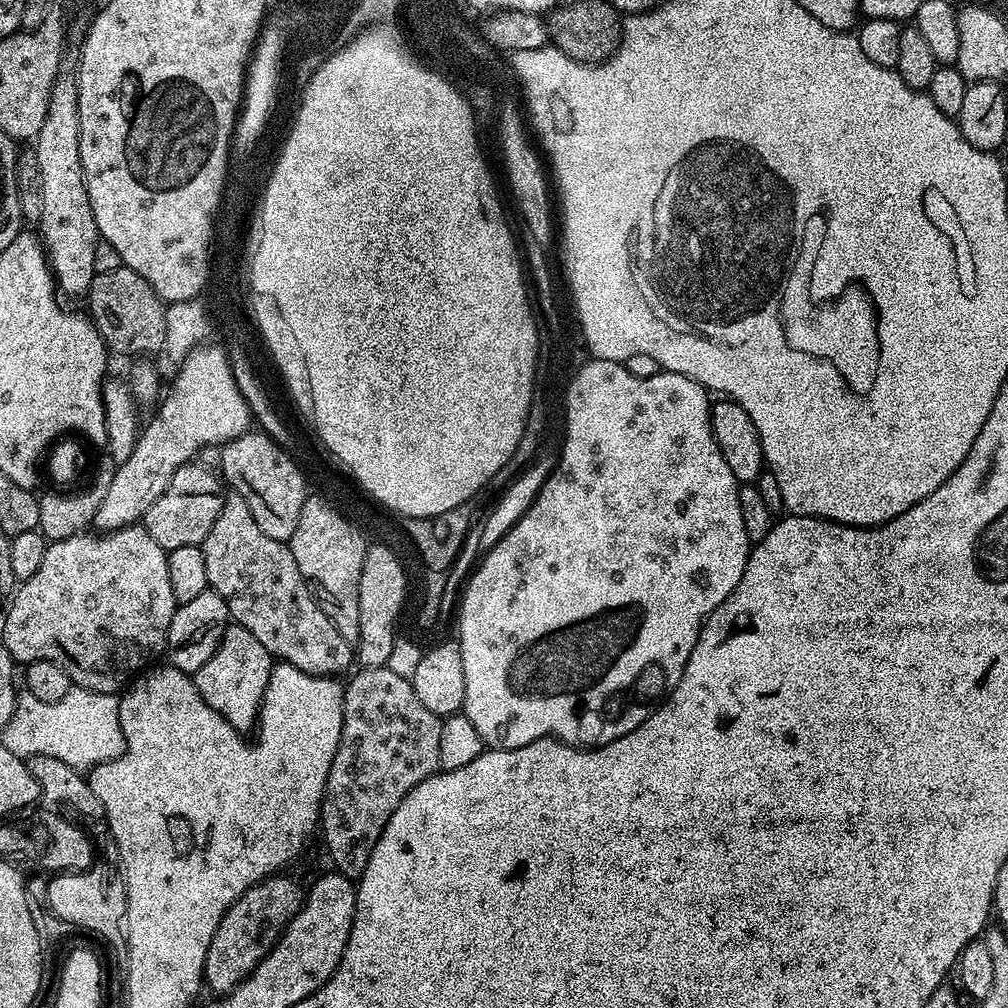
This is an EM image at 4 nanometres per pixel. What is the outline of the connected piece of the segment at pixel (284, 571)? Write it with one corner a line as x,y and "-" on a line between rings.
237,492
225,495
222,510
202,547
209,589
224,599
229,617
246,626
273,658
303,672
333,678
354,664
353,645
338,634
334,622
320,609
287,543
262,534
250,506

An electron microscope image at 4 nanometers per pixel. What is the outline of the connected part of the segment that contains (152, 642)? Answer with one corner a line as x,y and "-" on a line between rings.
132,524
129,528
119,528
113,532
100,532
96,536
88,536
92,534
81,534
71,536
70,538
62,538
61,540
51,541
46,550
45,556
42,558
41,564
29,580
23,581
11,593
12,605
8,608
8,613
4,616
4,636
2,643
6,646
6,650
13,658
17,665
27,666
45,660
46,662
54,662
58,666
62,666
62,670
66,670
66,674
72,679
73,685
78,688
89,688
95,692
111,692
119,693
143,669
145,666
151,665
156,655
163,653
168,646
168,631
170,630
170,622
174,618
177,610
176,599
174,598
174,590
170,587
170,570
168,569
168,553
164,551
162,546
158,546
158,542
154,542
154,538
150,538
150,534
140,524

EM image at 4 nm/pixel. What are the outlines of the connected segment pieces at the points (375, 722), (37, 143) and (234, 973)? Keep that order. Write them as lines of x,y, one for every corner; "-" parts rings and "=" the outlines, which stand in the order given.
387,666
361,667
359,671
352,681
344,684
342,738
338,742
334,762
330,762
330,774
326,778
318,825
322,836
324,832
323,851
334,862
335,871
353,882
359,881
360,875
366,870
366,862
370,862
370,854
374,854
374,846
378,846
378,838
386,822
390,822
394,810
398,810
402,798
406,798
406,794
410,794
418,782
441,771
438,762
441,717
426,710
426,706
418,702
418,694
414,694
411,680
398,678
398,674
394,674
394,670
=
64,70
54,82
50,107
46,110
46,122
42,122
42,130
38,130
34,141
34,151
38,158
38,174
42,178
42,218
38,225
38,235
44,245
44,253
48,256
48,264
52,267
52,277
56,279
57,289
65,297
66,295
83,297
87,293
92,284
92,277
96,275
94,246
100,239
100,232
94,222
94,210
90,210
90,194
86,194
86,182
78,154
79,137
76,77
71,71
=
277,874
260,880
243,892
226,910
222,922
210,938
210,950
204,959
204,984
212,994
227,994
241,984
271,952
286,926
304,907
305,889
288,874

